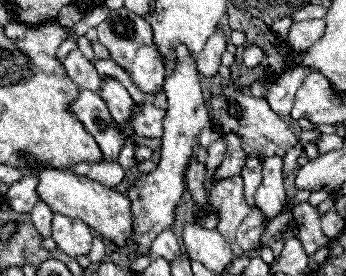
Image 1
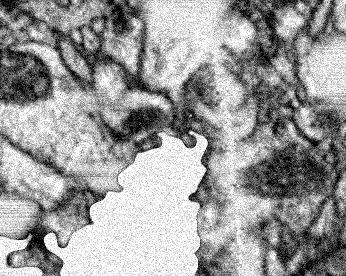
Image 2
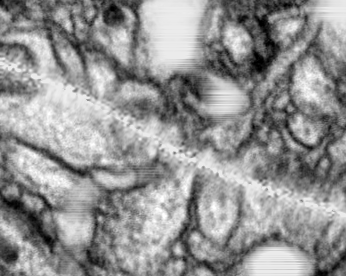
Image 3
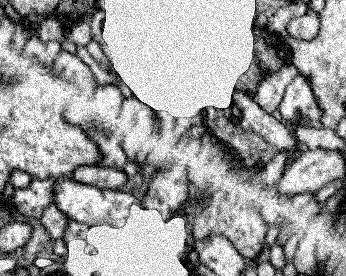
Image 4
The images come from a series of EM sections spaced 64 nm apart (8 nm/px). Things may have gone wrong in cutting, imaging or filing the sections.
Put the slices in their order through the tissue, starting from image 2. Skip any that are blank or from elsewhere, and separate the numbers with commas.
2, 3, 1, 4

